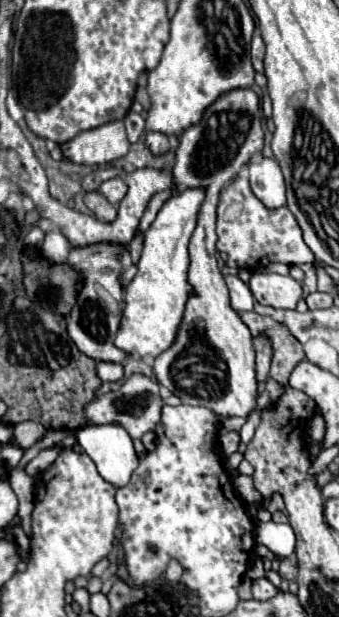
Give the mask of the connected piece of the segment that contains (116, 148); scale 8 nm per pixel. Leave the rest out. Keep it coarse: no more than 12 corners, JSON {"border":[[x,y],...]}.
{"border":[[123,121],[61,145],[71,163],[105,165],[129,151]]}

